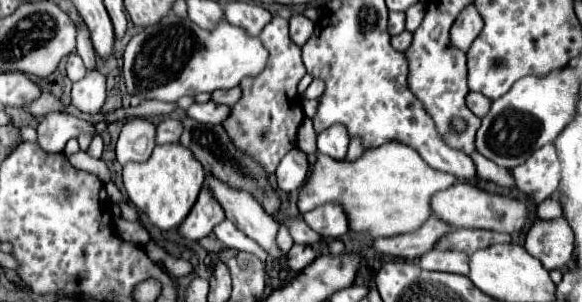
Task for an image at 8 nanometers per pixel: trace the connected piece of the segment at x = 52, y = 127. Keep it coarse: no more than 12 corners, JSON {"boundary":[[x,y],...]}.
{"boundary":[[66,113],[38,123],[38,143],[62,153],[66,141],[94,127]]}

